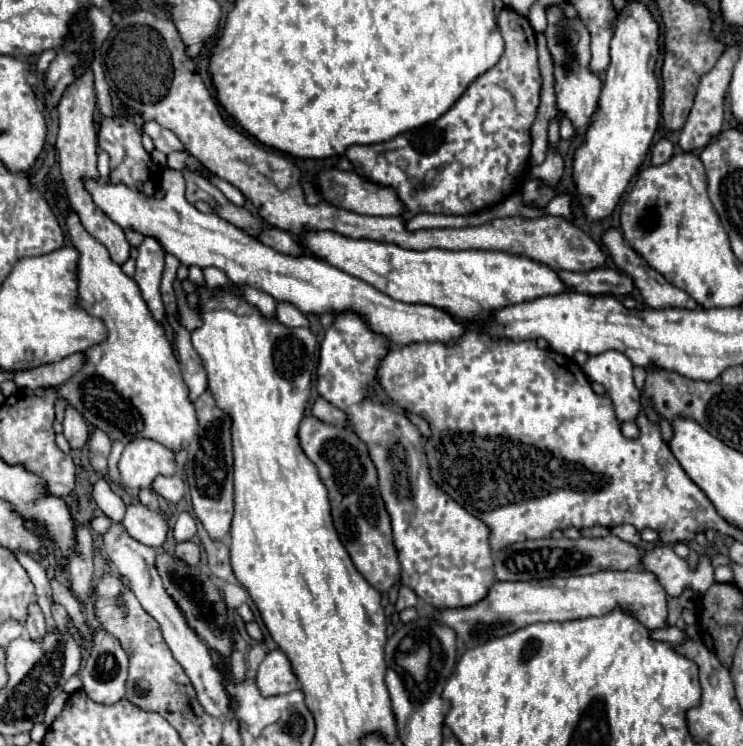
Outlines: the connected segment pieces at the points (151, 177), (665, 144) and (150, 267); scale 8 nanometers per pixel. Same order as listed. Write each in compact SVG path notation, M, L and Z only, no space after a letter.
M119 115L115 119L105 117L101 121L101 129L99 129L99 147L105 149L111 157L109 183L113 183L113 185L123 183L131 189L143 191L147 197L155 195L155 191L159 187L159 181L161 181L161 167L157 163L153 163L151 155L141 145L141 133L139 133L137 125L131 119L123 117L123 115Z
M661 139L657 145L651 149L651 165L661 165L667 163L673 155L673 145L667 139Z
M145 237L139 245L135 281L141 289L141 295L153 313L155 321L165 323L165 305L161 301L161 275L165 269L165 249L155 237Z

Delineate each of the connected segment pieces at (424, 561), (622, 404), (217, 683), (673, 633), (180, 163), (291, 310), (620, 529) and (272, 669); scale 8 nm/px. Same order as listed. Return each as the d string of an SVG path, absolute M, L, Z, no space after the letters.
M357 313L337 315L333 325L327 329L325 339L319 347L319 367L317 367L317 393L329 401L333 407L347 413L347 427L369 447L369 457L377 469L379 491L385 509L391 517L393 543L401 563L401 581L411 587L427 605L439 609L467 607L477 603L487 595L493 579L493 557L489 549L489 529L477 517L469 515L459 503L449 499L431 479L427 469L427 459L423 453L423 439L417 427L405 417L401 409L389 409L379 403L369 401L367 389L375 381L377 365L381 357L389 351L387 341L369 331L365 321Z
M605 351L589 357L583 371L591 381L601 383L607 389L615 405L617 419L623 423L625 437L637 437L637 425L633 419L639 413L639 389L633 383L633 365L621 351Z
M113 523L107 529L107 533L103 535L103 549L107 551L111 563L115 563L119 573L127 579L129 589L135 593L135 597L139 599L143 609L161 625L163 639L167 641L173 657L181 663L181 667L185 669L187 677L191 679L191 683L193 683L193 687L197 691L197 701L203 705L203 709L209 715L227 715L229 705L231 705L231 697L227 695L227 691L223 687L223 677L215 669L215 663L213 663L211 653L205 647L203 639L189 627L189 623L185 621L183 611L179 609L175 599L165 591L161 575L157 571L157 563L155 563L157 551L153 547L145 547L145 545L137 543L135 539L131 539L127 535L125 527L121 527L119 523Z
M679 627L655 629L655 631L649 631L649 637L651 637L651 639L655 639L655 641L665 641L665 643L671 643L671 645L677 645L677 643L681 643L683 639L687 639L687 635L685 635Z
M171 153L171 155L167 155L165 167L167 169L183 169L185 163L189 163L193 169L199 169L199 161L193 159L189 153Z
M277 303L277 315L279 315L279 321L287 327L307 327L309 325L307 315L303 315L297 307L289 303Z
M630 524L620 525L611 529L612 534L616 535L623 541L634 545L640 545L641 537L639 531Z
M273 649L267 653L263 663L257 669L257 687L263 697L285 695L299 689L297 677L291 671L291 663L283 651Z

